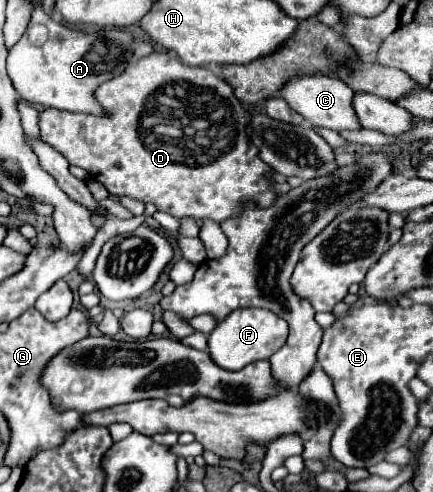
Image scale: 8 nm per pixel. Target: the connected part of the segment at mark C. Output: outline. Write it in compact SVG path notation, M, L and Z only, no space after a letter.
M309 74L309 76L299 76L287 82L279 96L287 100L287 104L299 112L311 126L315 128L329 128L335 132L343 130L361 130L361 124L357 120L357 114L353 110L353 96L355 92L339 78L323 76L323 74Z

